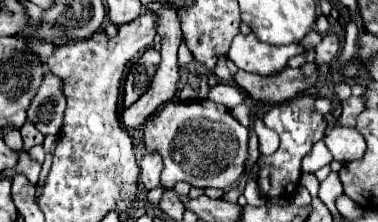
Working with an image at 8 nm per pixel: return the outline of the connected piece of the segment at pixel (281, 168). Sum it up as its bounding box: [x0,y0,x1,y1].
[258,95,326,199]

